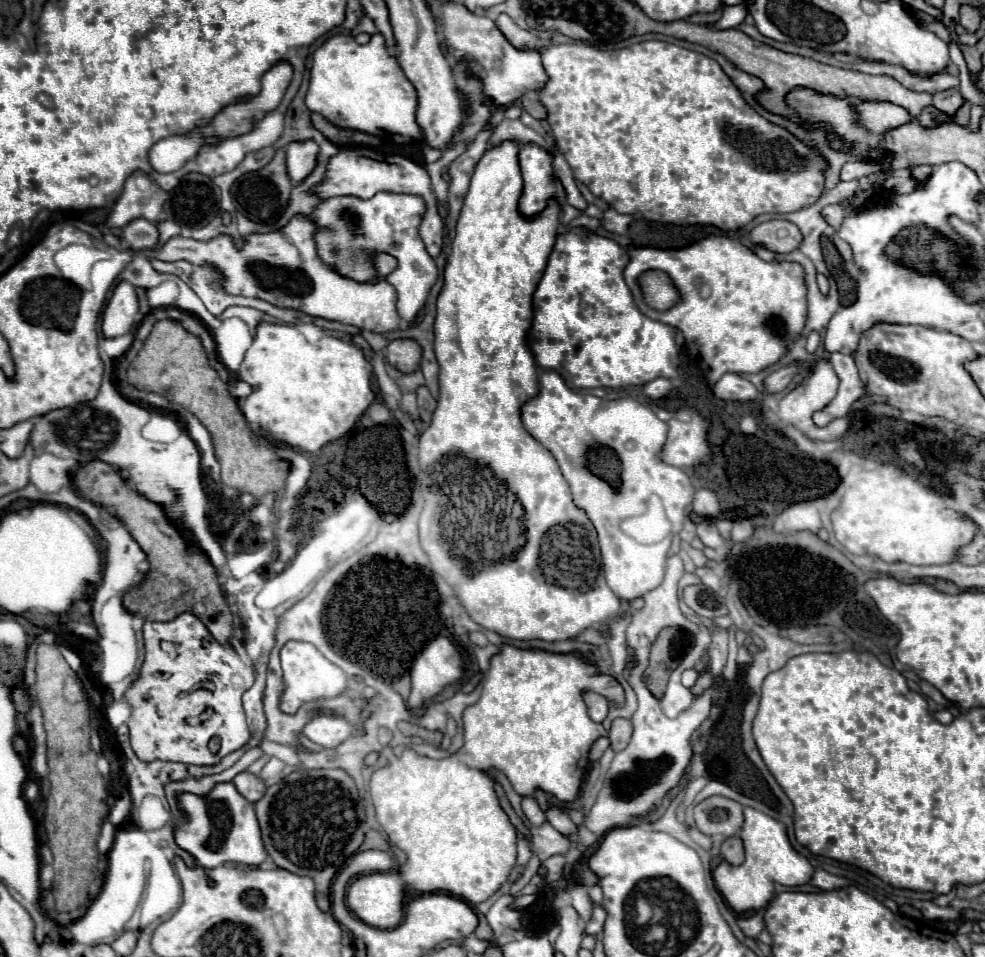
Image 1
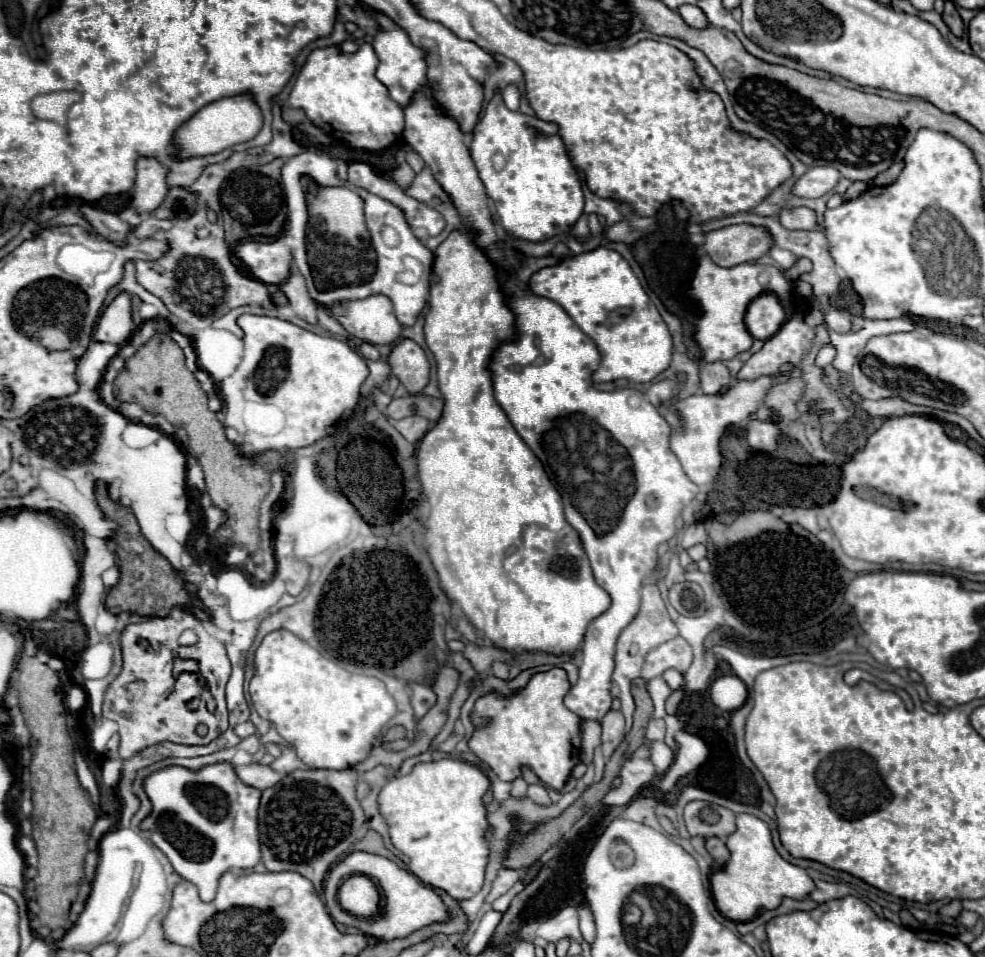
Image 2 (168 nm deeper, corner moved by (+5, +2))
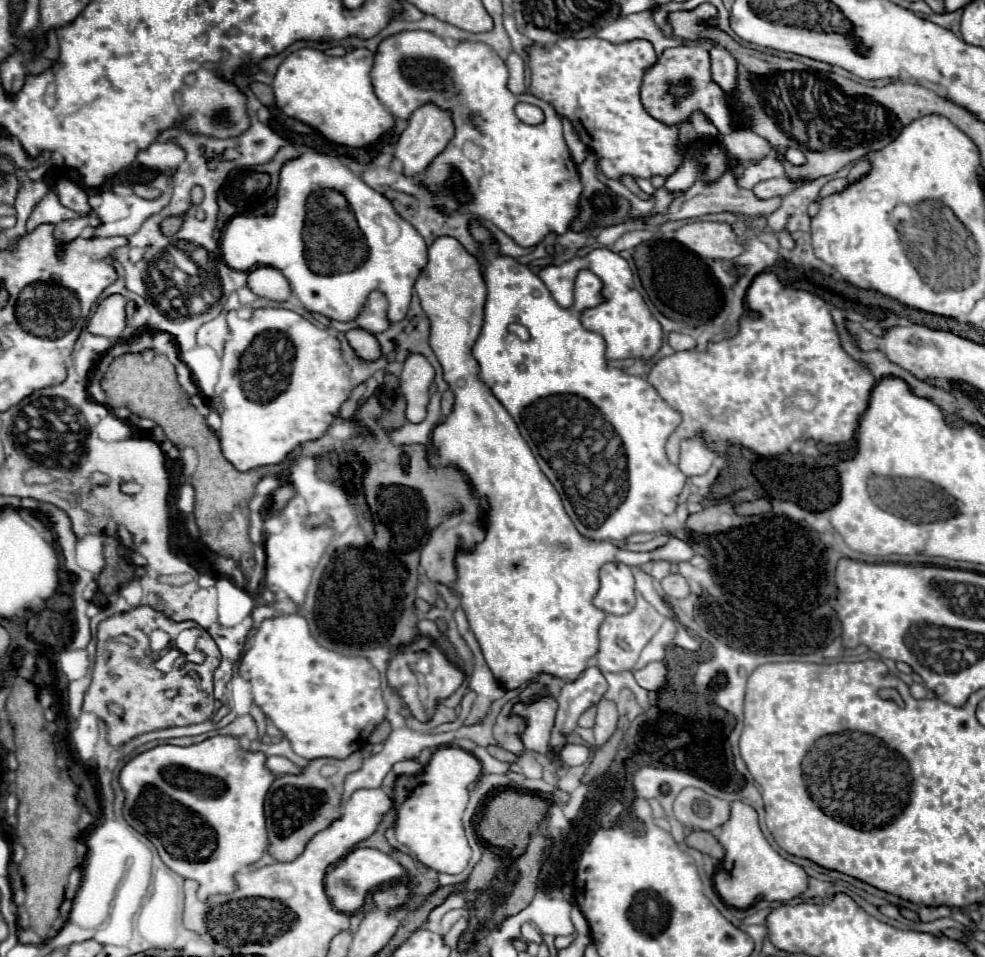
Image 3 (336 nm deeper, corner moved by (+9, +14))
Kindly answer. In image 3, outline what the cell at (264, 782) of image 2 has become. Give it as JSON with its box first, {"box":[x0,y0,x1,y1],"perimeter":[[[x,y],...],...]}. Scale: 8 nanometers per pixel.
{"box":[267,756,299,774],"perimeter":[[[269,756],[267,758],[267,768],[275,774],[299,774],[299,766],[295,766],[291,760],[283,756]]]}

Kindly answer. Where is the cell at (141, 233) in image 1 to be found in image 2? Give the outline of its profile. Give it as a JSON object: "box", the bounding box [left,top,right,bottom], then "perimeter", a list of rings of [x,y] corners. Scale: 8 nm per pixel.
{"box":[81,204,133,246],"perimeter":[[[89,204],[81,206],[81,212],[85,214],[85,218],[91,222],[91,226],[95,228],[95,232],[103,238],[107,238],[109,242],[115,242],[117,246],[123,246],[127,244],[131,232],[133,232],[133,226],[127,224],[125,220],[121,220],[119,216],[111,214],[111,212],[103,212],[103,210],[97,210],[97,208],[91,208]]]}

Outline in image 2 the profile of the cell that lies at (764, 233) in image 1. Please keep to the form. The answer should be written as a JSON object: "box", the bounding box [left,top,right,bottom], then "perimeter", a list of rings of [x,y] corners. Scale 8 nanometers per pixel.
{"box":[703,224,773,268],"perimeter":[[[737,224],[707,232],[703,250],[711,256],[715,264],[729,268],[741,262],[759,260],[761,256],[769,254],[773,244],[773,236],[767,228]]]}

